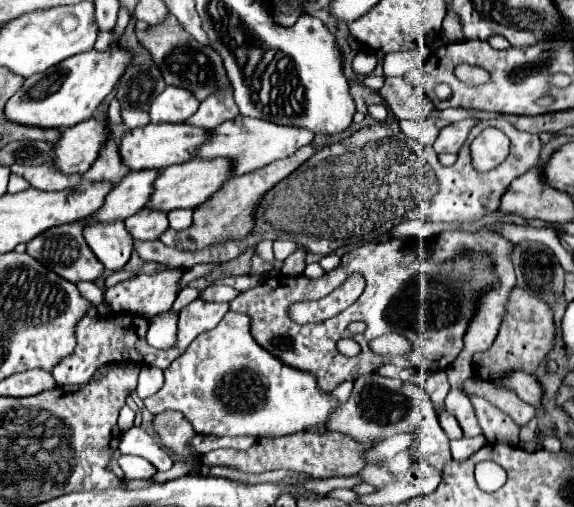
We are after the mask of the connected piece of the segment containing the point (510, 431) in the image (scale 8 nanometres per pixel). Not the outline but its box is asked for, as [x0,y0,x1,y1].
[472,398,520,446]

